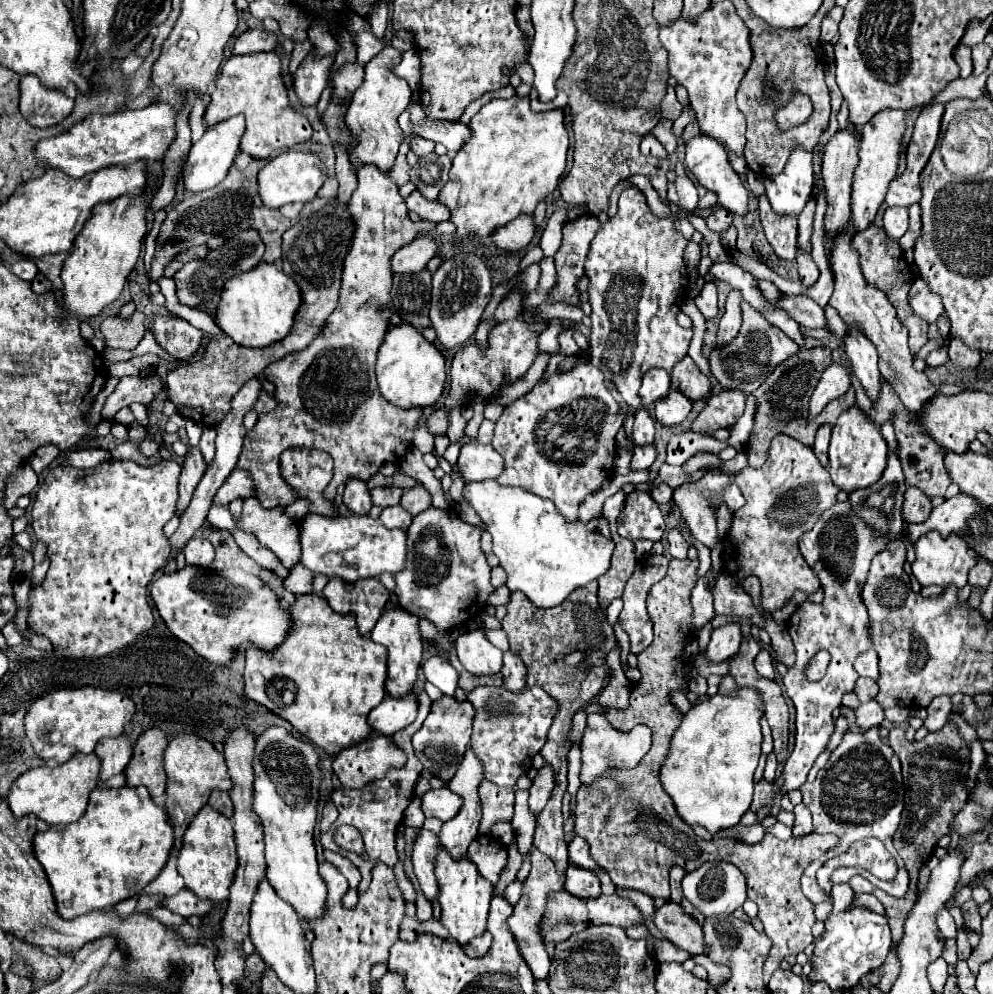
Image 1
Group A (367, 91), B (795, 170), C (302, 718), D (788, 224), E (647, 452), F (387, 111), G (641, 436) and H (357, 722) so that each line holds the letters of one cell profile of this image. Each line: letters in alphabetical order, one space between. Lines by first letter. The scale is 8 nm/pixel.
A F
B
C H
D
E
G

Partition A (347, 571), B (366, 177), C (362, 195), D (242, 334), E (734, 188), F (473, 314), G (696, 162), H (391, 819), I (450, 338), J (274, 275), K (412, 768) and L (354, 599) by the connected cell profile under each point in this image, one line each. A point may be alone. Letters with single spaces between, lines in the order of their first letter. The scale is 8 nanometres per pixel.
A
B C
D J
E G
F I
H K
L

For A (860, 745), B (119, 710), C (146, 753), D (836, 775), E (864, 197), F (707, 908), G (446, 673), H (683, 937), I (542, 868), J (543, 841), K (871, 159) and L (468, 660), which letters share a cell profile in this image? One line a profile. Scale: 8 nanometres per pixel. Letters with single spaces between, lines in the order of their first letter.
A D
B
C
E K
F
G
H
I
J
L

